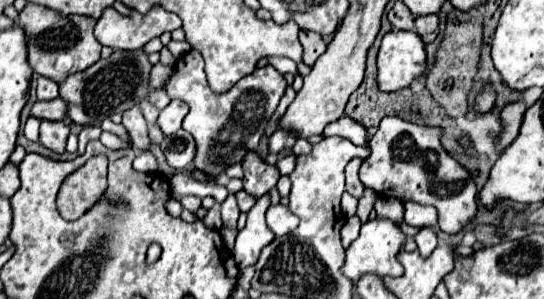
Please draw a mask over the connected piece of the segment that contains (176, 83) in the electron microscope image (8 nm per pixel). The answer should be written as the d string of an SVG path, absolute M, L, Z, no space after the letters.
M188 51L176 63L176 69L170 81L164 85L164 89L168 91L170 97L180 99L190 107L190 113L186 115L182 129L194 137L196 157L188 167L188 171L196 169L216 179L230 165L242 163L248 151L258 151L258 143L260 137L264 135L268 119L276 111L276 105L286 91L286 79L272 65L266 65L264 69L256 69L254 73L240 79L228 93L216 95L208 87L204 61L200 53Z

